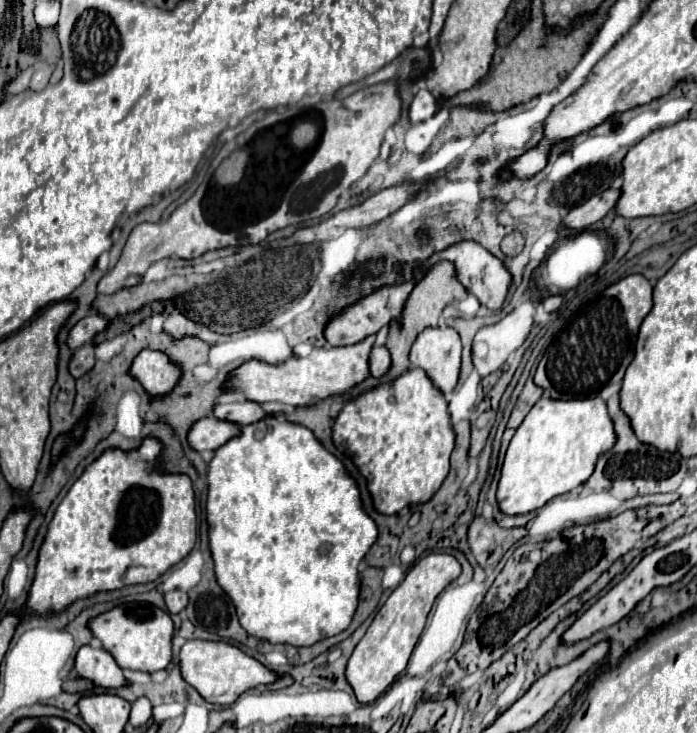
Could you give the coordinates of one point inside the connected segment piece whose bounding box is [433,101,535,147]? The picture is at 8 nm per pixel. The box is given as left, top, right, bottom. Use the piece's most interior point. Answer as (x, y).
(465, 121)

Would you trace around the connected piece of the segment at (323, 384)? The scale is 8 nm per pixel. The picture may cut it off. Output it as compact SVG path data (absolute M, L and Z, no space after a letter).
M367 337L357 345L323 347L313 349L305 359L293 357L283 365L269 365L261 361L247 361L233 371L233 377L225 383L231 391L245 393L247 399L263 405L265 411L290 413L313 405L317 399L343 395L369 377L369 351L375 337Z

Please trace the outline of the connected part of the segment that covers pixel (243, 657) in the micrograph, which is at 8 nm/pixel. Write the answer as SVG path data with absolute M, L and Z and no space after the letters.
M193 639L187 641L179 653L181 659L181 675L183 679L193 685L201 697L215 705L231 705L241 693L253 689L257 685L275 683L281 675L259 663L257 659L243 653L239 647L225 643L225 641L201 641Z

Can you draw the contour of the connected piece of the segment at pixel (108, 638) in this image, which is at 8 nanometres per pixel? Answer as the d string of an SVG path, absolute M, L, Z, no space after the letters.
M149 603L119 605L91 619L89 627L123 669L155 673L159 669L165 669L173 659L173 621L167 611L155 605Z

